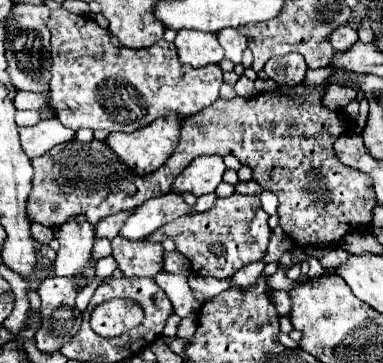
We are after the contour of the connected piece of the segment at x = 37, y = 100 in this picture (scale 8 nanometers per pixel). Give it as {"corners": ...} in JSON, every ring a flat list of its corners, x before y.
{"corners":[[20,91,16,95,16,109,40,109,46,105,46,101,48,101,48,97,44,93]]}

